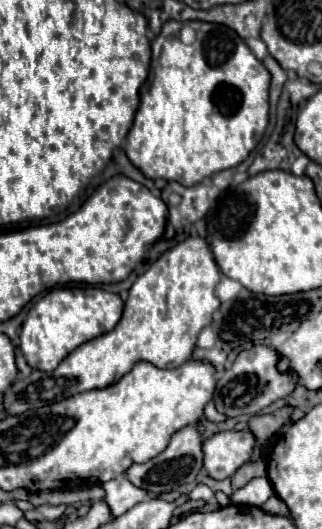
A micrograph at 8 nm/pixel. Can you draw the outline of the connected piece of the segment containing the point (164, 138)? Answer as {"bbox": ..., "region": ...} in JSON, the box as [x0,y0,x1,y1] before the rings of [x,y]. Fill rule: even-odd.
{"bbox":[125,20,269,186],"region":[[[169,20],[151,44],[151,70],[139,90],[141,104],[127,134],[125,154],[133,166],[151,180],[163,178],[183,186],[193,186],[219,170],[227,170],[243,162],[263,138],[269,120],[269,72],[231,28],[195,22],[197,38],[193,44],[183,44],[179,40],[179,30],[181,24]]]}

